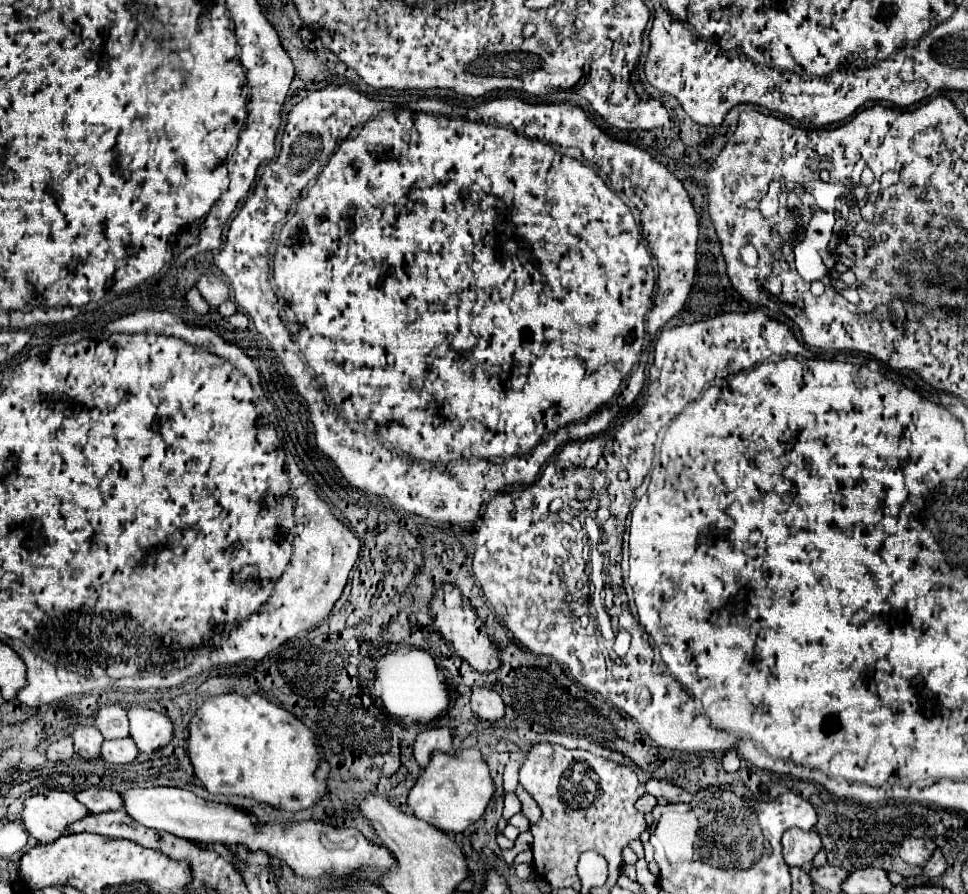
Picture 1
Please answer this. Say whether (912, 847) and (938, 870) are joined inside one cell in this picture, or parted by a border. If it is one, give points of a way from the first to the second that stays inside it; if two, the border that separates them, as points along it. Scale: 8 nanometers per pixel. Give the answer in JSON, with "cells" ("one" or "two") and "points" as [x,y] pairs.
{"cells":"two","points":[[923,868],[930,861],[930,858],[934,855],[935,849],[937,847]]}

